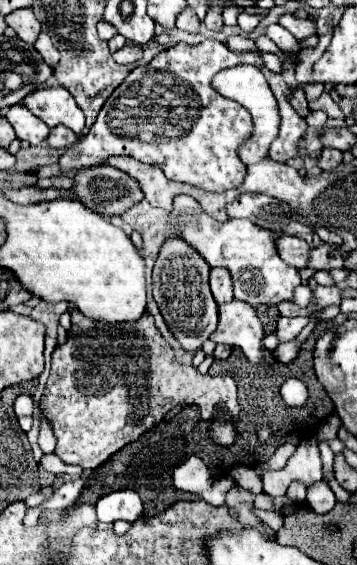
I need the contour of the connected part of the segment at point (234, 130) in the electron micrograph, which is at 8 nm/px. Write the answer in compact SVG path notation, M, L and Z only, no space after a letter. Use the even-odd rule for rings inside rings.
M208 38L196 46L178 42L154 56L150 64L136 66L106 100L90 132L60 156L60 170L66 172L82 166L100 166L112 156L130 156L160 166L166 178L174 182L186 182L208 192L236 188L244 180L244 162L238 156L238 148L250 140L254 124L244 106L218 96L212 88L212 76L238 64L260 68L278 100L282 122L280 134L270 146L270 158L276 162L296 158L300 152L298 142L306 132L306 122L298 116L288 98L302 86L288 86L284 80L284 68L280 72L268 70L260 52L232 52L224 42Z

